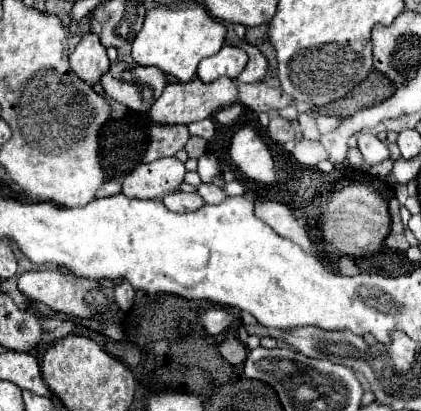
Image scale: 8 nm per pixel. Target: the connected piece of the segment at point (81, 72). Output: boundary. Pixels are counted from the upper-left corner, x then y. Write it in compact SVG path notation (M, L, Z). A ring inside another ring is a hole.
M89 33L81 37L75 51L69 55L69 63L73 73L89 87L95 87L111 67L105 47L95 35Z

